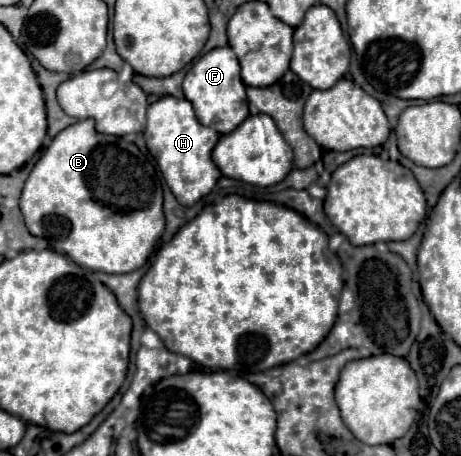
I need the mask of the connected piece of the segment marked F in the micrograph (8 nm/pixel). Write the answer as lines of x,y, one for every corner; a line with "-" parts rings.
229,46
213,48
211,52
203,54
187,72
183,80
183,92
185,98
193,104
201,124
217,130
219,134
233,132
249,116
245,84
239,76
239,62

